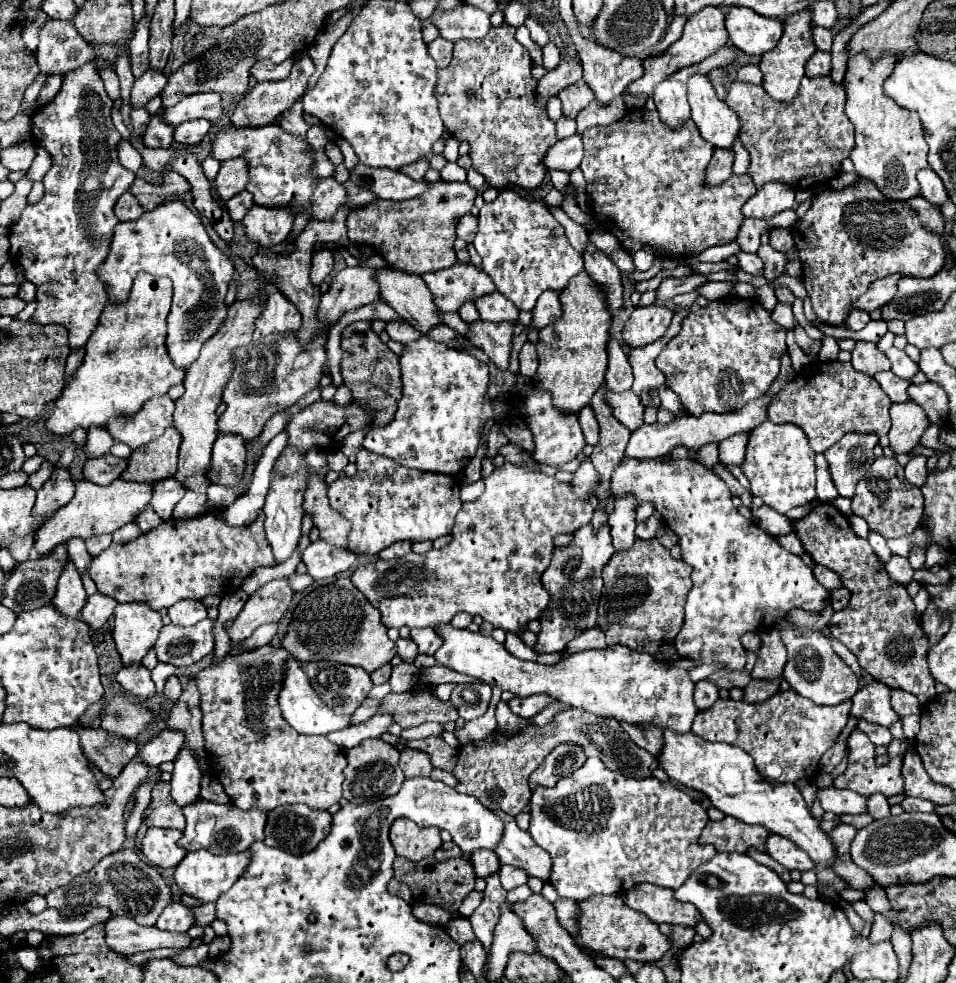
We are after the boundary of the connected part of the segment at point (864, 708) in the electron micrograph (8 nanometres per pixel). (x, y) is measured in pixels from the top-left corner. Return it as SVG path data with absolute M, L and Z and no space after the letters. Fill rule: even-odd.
M870 682L852 696L850 716L856 720L868 720L872 724L890 726L898 720L898 714L890 706L890 688L880 682Z

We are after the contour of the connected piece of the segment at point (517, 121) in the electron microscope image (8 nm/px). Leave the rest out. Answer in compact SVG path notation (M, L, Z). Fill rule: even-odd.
M502 24L500 28L492 28L492 32L488 32L488 36L484 36L484 40L474 40L474 42L472 42L472 40L458 40L458 42L454 44L454 56L452 56L450 66L438 70L438 82L436 82L434 94L436 94L438 102L440 102L440 116L442 116L444 124L446 124L446 128L450 130L450 134L452 134L458 142L468 142L468 144L470 144L472 168L478 170L478 172L486 178L488 184L492 184L494 188L500 190L500 188L504 188L508 182L512 182L512 184L518 184L518 186L524 188L524 190L534 190L534 188L538 188L538 186L542 184L544 174L546 174L546 168L544 168L544 164L542 164L544 152L546 152L552 144L556 144L558 138L556 138L556 126L554 126L554 122L546 116L546 110L540 108L540 106L536 106L536 100L534 100L534 98L536 98L536 94L534 94L534 90L536 90L536 80L534 80L532 74L530 74L530 70L532 70L532 60L530 60L528 50L514 38L514 32L516 32L516 30L514 30L512 26Z

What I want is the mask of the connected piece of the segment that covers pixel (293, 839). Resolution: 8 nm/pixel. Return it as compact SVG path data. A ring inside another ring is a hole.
M304 804L278 806L268 812L264 844L292 852L312 852L322 842L332 826L332 814L326 810L312 810Z

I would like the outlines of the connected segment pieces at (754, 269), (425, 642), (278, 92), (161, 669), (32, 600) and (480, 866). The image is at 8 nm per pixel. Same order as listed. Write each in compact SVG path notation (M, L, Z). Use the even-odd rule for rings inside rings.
M736 252L738 258L738 268L748 274L762 274L764 262L758 258L758 254L748 254L748 252Z
M420 628L420 630L410 630L410 640L414 640L418 644L418 650L422 654L434 654L440 648L440 638L436 636L436 632L432 628Z
M304 56L300 62L296 62L292 66L292 72L286 80L282 82L258 82L250 92L246 92L246 96L238 102L236 110L232 112L230 120L236 124L236 126L266 126L266 124L272 124L280 118L280 114L284 110L288 110L294 102L300 100L300 96L306 92L308 88L308 78L314 74L316 66L312 62L310 56Z
M158 664L158 666L152 670L152 680L154 680L154 684L156 684L158 694L164 692L164 684L166 684L166 680L168 680L172 674L176 674L176 668L174 668L172 664Z
M62 544L60 548L56 548L56 552L52 556L28 560L28 562L16 566L16 570L10 576L6 576L6 596L4 596L2 604L8 606L10 610L14 610L16 614L50 604L50 600L52 600L52 596L56 592L56 582L58 582L60 574L64 572L64 566L68 564L68 558L70 558L68 546Z
M476 850L476 852L472 852L470 860L472 860L472 864L476 868L476 874L480 878L488 878L488 876L500 872L500 860L498 860L498 856L494 852Z

